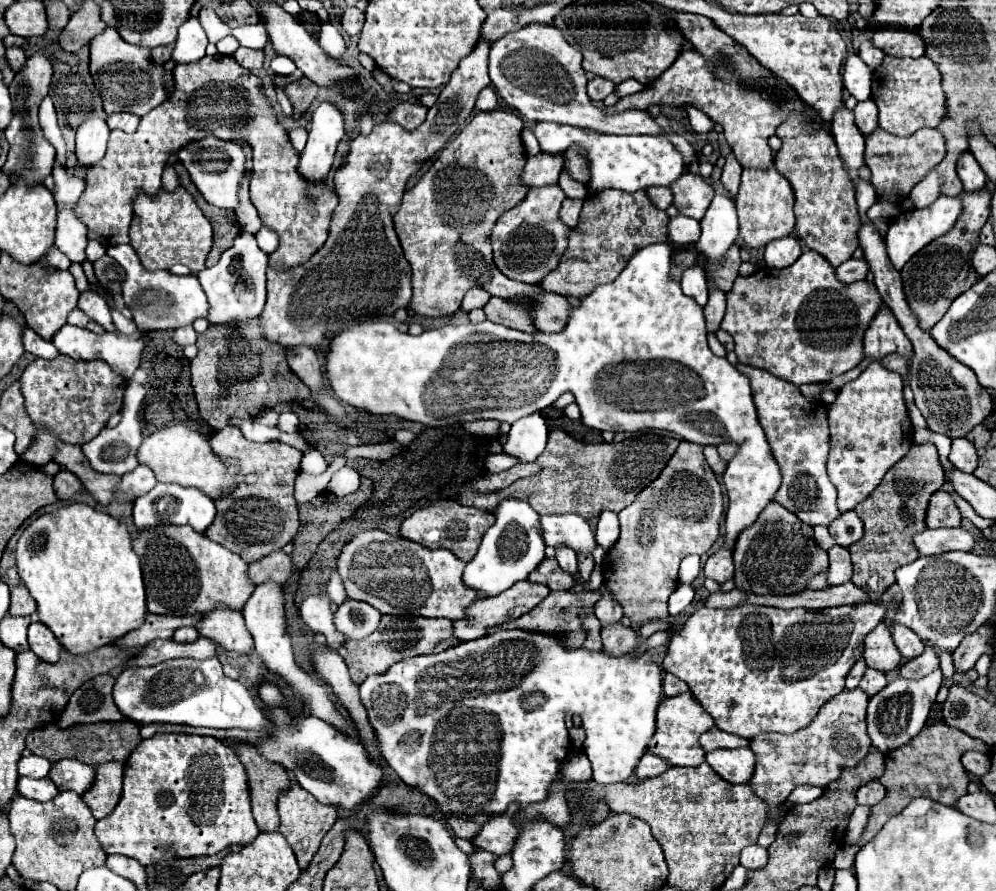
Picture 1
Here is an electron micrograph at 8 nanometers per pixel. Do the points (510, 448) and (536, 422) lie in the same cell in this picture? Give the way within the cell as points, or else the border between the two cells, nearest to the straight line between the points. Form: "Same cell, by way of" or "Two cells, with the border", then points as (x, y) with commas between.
Same cell, by way of (528, 440)

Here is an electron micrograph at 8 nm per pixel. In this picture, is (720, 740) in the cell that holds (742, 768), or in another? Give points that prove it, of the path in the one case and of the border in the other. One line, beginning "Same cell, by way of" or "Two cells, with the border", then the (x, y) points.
Two cells, with the border (706, 752), (716, 751), (719, 749), (738, 749), (750, 747)

